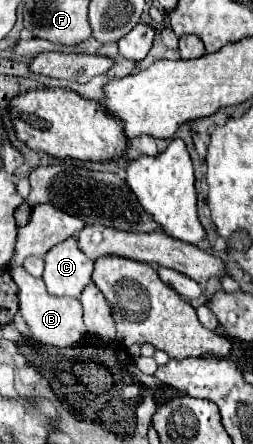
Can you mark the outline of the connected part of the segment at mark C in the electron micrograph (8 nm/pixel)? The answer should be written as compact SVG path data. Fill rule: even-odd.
M76 238L56 244L44 256L44 282L54 296L74 296L78 298L82 290L90 284L94 262L78 248Z

